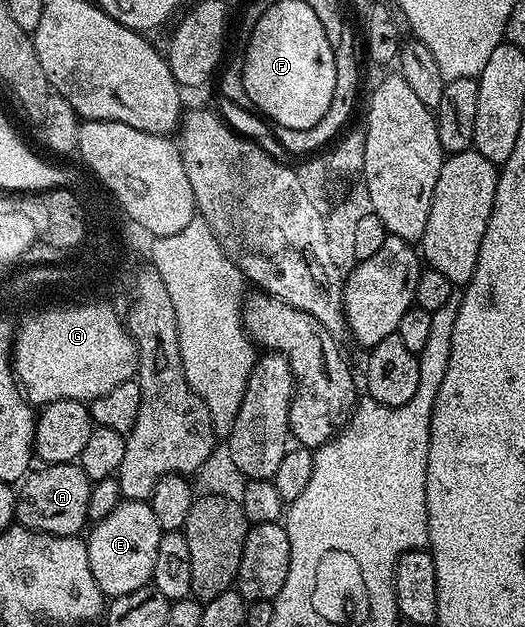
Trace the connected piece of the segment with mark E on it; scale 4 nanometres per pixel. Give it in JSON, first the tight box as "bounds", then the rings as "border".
{"bounds":[85,500,162,599],"border":[[[122,500],[110,514],[103,516],[103,520],[92,523],[85,544],[87,560],[91,560],[91,576],[95,576],[95,584],[99,584],[106,599],[127,596],[127,592],[135,592],[152,583],[162,533],[148,501]]]}

